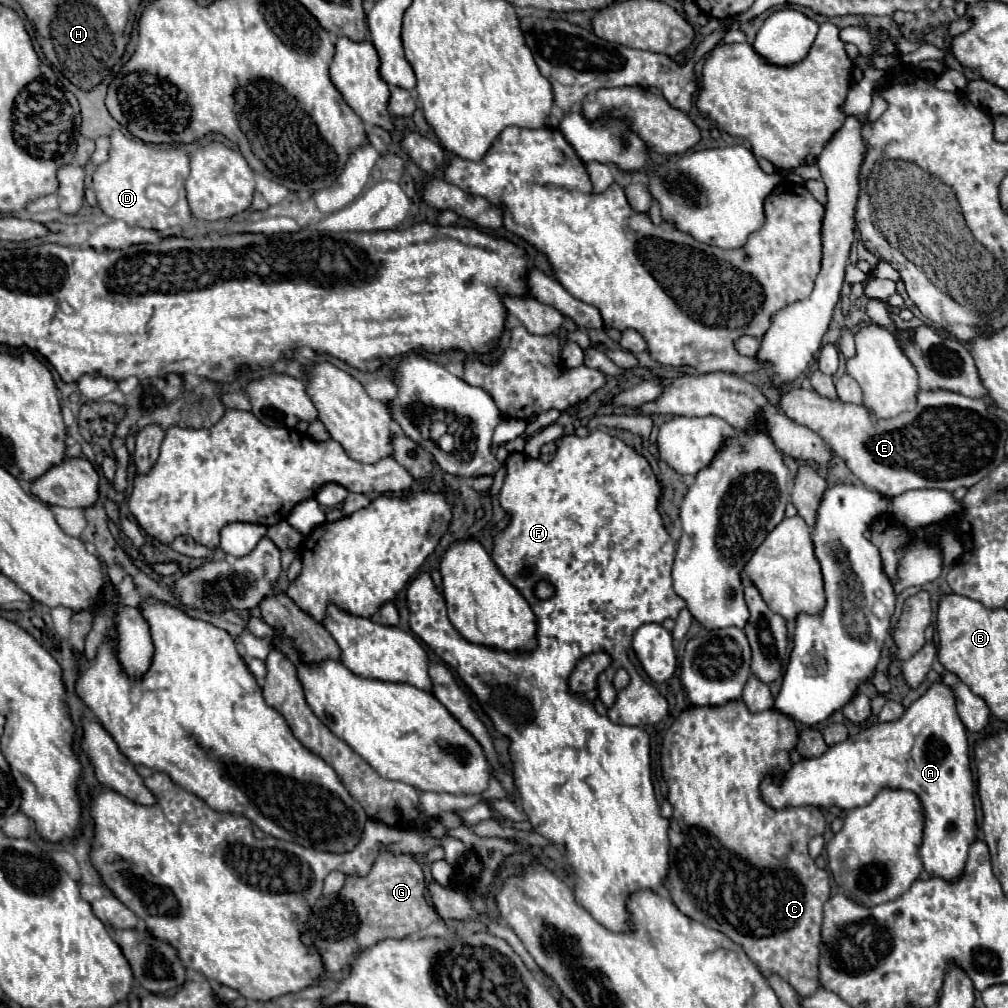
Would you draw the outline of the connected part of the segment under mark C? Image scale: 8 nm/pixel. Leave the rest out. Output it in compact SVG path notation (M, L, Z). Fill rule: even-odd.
M742 699L730 701L720 707L688 707L680 713L680 717L672 723L668 733L664 735L662 749L660 749L660 761L662 761L662 777L668 785L668 801L674 805L674 815L670 819L670 875L666 881L666 889L670 891L676 907L690 919L710 927L718 929L724 935L728 935L734 943L738 943L746 955L752 959L752 963L760 969L764 977L770 977L772 973L786 979L794 991L800 997L810 997L820 989L820 969L818 969L818 955L820 955L820 925L822 925L822 905L830 897L830 877L824 869L818 869L814 859L808 855L808 841L816 835L824 833L826 819L822 811L814 805L806 807L784 807L774 809L766 805L760 793L760 783L764 777L772 777L776 783L782 781L782 777L790 771L790 751L796 749L798 743L798 729L794 721L774 709L762 711L762 713L750 713Z

